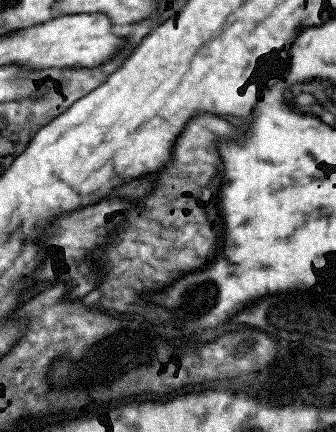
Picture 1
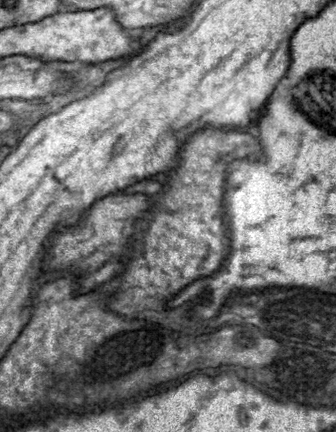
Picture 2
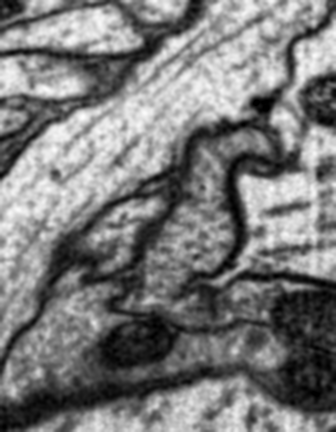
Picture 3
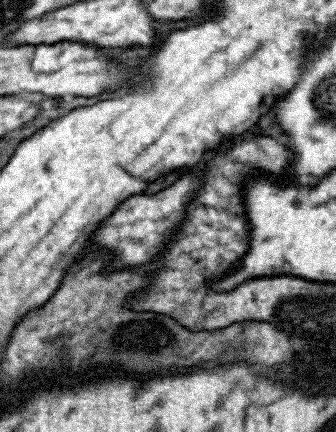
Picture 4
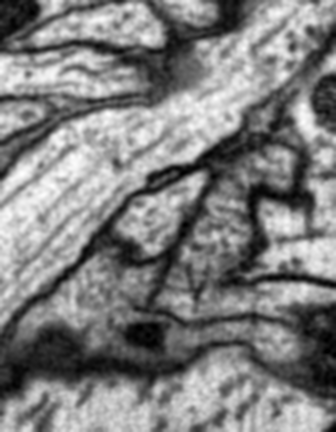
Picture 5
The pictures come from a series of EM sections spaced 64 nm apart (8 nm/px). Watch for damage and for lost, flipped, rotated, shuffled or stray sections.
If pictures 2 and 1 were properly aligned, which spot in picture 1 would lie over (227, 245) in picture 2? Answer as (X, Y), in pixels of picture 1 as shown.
(231, 237)

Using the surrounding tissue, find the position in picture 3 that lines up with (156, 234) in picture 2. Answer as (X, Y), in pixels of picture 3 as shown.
(152, 231)

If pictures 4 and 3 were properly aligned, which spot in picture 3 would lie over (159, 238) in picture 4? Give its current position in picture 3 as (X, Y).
(155, 236)

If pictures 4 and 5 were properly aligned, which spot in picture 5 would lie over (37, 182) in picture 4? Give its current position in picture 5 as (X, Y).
(36, 183)

